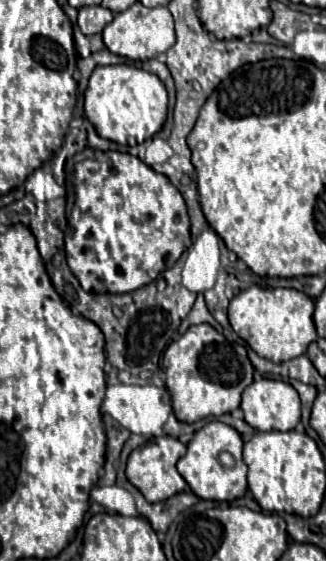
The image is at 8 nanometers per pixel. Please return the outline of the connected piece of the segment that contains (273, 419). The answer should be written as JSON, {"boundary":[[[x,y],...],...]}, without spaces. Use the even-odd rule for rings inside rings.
{"boundary":[[[259,377],[243,391],[240,408],[255,429],[295,429],[301,419],[297,391],[282,380]]]}

